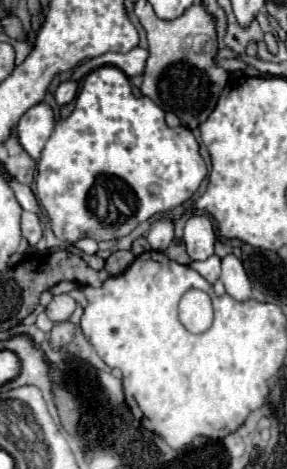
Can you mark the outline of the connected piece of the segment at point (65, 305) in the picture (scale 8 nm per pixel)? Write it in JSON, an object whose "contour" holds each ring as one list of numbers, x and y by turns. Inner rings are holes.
{"contour":[[58,295,50,301,50,305,46,307,46,315,50,321,60,323,60,321,68,321,70,315,74,313,76,301,70,295]]}

